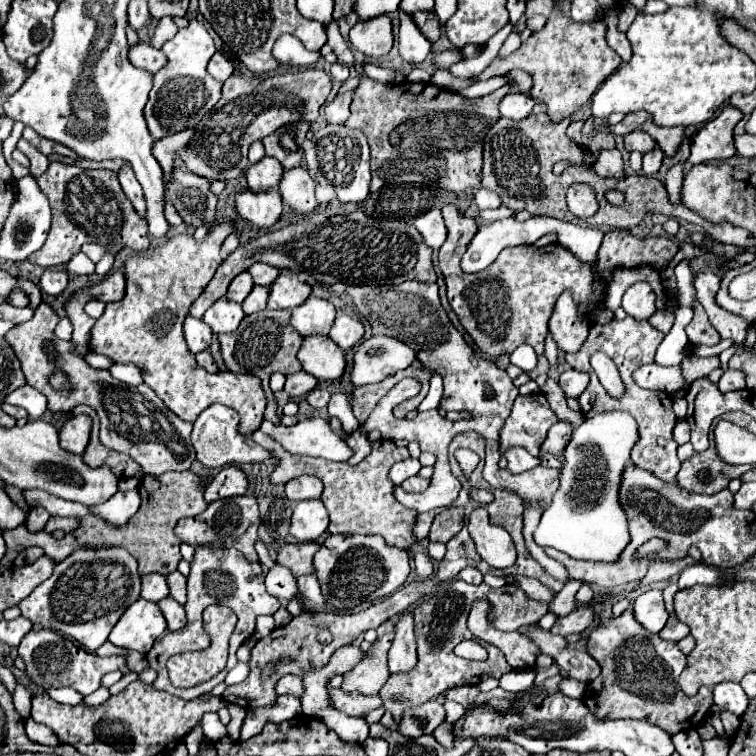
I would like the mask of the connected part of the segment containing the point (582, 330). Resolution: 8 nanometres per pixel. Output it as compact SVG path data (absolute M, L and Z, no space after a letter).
M564 291L558 297L554 313L550 317L550 331L564 353L576 353L588 337L590 321L586 317L576 315L576 309L578 305L574 303L572 293Z

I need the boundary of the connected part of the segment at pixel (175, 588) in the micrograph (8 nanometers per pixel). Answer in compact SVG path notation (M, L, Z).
M172 571L168 577L168 589L170 589L170 597L176 599L180 605L186 603L186 577L180 571Z

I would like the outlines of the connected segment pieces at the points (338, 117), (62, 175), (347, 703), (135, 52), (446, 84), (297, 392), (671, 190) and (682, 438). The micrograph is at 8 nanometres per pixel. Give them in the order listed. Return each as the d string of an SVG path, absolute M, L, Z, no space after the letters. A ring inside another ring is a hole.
M354 91L336 95L330 103L326 103L326 121L328 123L344 123L350 117L350 103L352 103L352 95Z
M50 163L46 173L36 177L36 183L46 193L50 207L52 207L52 229L48 233L46 243L28 257L30 263L42 267L56 267L66 265L84 243L102 243L108 245L118 239L126 247L136 253L148 249L148 227L146 221L138 217L128 197L120 189L118 177L114 171L104 169L80 169L78 165L64 165L64 163Z
M326 683L326 689L330 693L330 699L334 701L336 709L346 711L348 715L362 717L366 711L372 711L376 707L382 707L380 695L362 695L362 693L346 693L342 689L332 689L330 683Z
M138 41L136 45L130 45L128 57L132 61L132 65L146 69L150 73L158 73L162 69L162 65L166 63L166 57L160 49L154 49L150 43Z
M447 70L436 71L430 80L430 82L434 85L450 91L459 91L460 89L467 87L468 85L470 85L470 83L473 83L474 81L474 79L456 78Z
M300 371L300 373L292 373L292 375L286 375L286 385L284 385L284 391L292 397L292 399L300 399L304 397L306 393L310 393L314 387L316 387L316 377L308 375L306 371Z
M680 161L680 163L676 163L670 171L668 171L668 175L666 175L666 191L668 191L668 197L670 197L670 201L672 203L680 203L678 201L678 193L680 193L680 187L682 187L682 177L684 177L684 161Z
M680 419L680 421L676 423L676 427L674 427L674 439L676 439L678 445L690 441L690 425L688 425L686 419Z

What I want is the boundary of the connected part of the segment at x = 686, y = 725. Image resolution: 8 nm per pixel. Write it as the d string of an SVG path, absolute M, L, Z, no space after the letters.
M632 607L620 617L610 617L594 627L588 635L586 651L602 667L600 677L588 683L584 705L600 719L620 719L620 717L644 717L668 733L678 733L684 729L696 729L706 721L712 705L712 691L702 687L694 697L684 695L678 687L678 675L686 667L686 657L674 641L664 641L654 633L648 633L636 621Z

